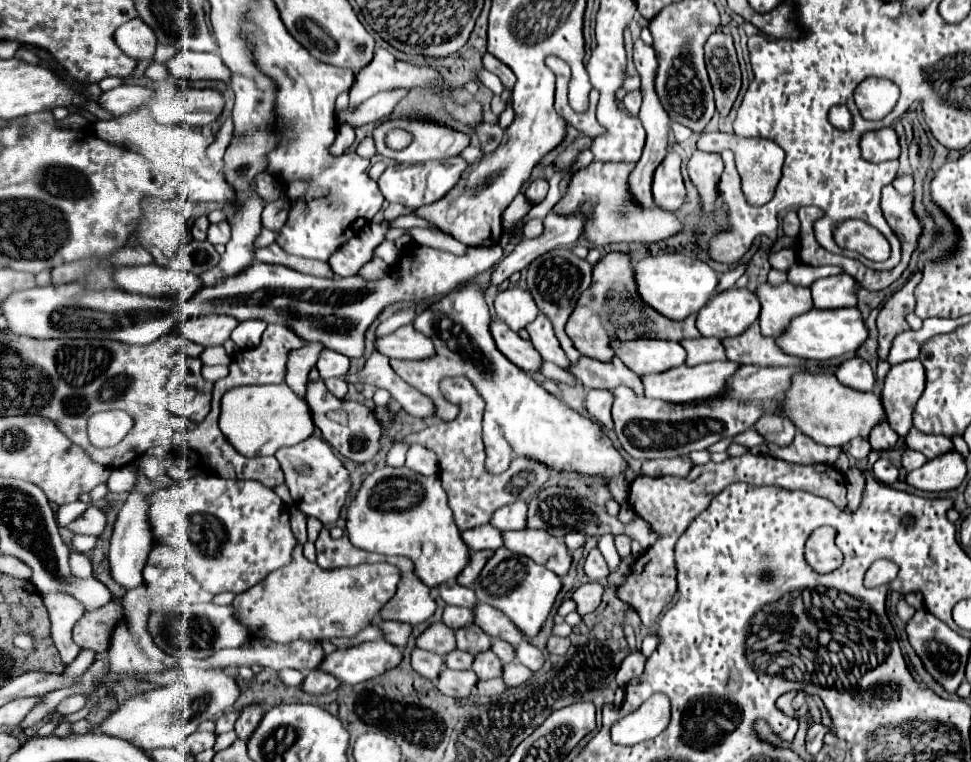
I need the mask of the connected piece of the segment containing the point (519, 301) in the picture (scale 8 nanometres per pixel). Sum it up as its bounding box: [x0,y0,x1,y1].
[494,290,538,332]

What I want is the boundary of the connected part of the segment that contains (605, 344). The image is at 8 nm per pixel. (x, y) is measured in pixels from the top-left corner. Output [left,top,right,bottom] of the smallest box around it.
[566,254,700,362]

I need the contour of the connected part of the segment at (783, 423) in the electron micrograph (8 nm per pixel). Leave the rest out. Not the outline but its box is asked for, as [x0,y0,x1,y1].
[754,412,796,446]

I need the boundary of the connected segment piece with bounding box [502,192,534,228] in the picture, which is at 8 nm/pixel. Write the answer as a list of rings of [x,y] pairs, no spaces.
[[[520,192],[520,194],[512,200],[512,204],[504,210],[504,216],[502,216],[502,224],[504,224],[504,228],[514,226],[514,222],[518,222],[522,216],[526,216],[528,210],[530,210],[532,206],[534,206],[534,202],[528,200],[526,194]]]

